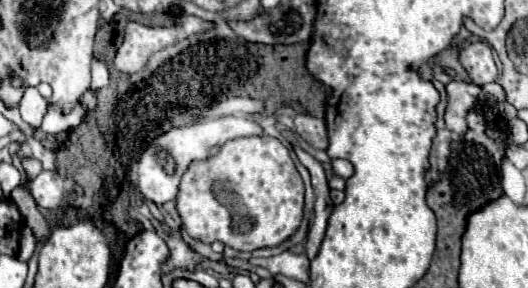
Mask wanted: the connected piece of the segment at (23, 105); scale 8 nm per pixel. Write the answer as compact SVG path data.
M29 87L19 103L19 111L21 111L21 119L33 127L33 129L39 129L41 127L41 121L47 113L47 99L39 95L39 91L35 87Z

